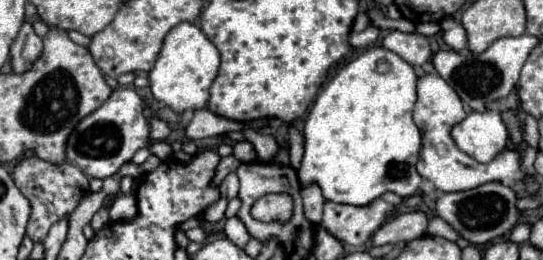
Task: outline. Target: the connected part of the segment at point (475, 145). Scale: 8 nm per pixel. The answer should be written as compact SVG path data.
M489 102L485 112L469 112L451 128L457 148L479 162L493 160L507 146L507 128L501 118L499 102Z

